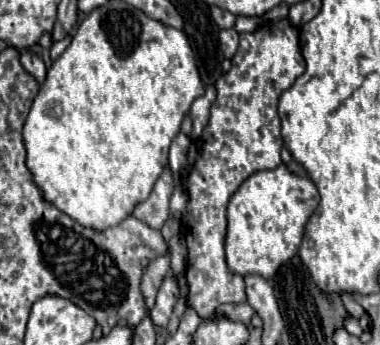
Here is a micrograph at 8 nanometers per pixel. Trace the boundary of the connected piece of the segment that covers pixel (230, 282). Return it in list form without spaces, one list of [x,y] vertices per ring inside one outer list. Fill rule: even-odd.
[[[281,20],[279,24],[271,28],[259,28],[251,34],[239,36],[239,50],[231,60],[231,70],[221,76],[215,84],[217,88],[217,100],[211,106],[211,118],[209,124],[203,128],[201,134],[201,158],[193,164],[189,178],[187,178],[187,214],[183,218],[185,224],[185,244],[189,250],[187,260],[187,284],[189,284],[189,296],[187,304],[201,316],[209,318],[213,314],[213,308],[219,304],[241,304],[247,302],[245,294],[245,282],[241,276],[235,276],[229,272],[225,262],[225,232],[227,232],[227,204],[233,192],[245,182],[253,172],[277,168],[281,164],[281,120],[277,114],[277,102],[279,96],[291,88],[291,84],[297,80],[297,76],[303,74],[303,56],[299,52],[299,32],[289,20]]]

